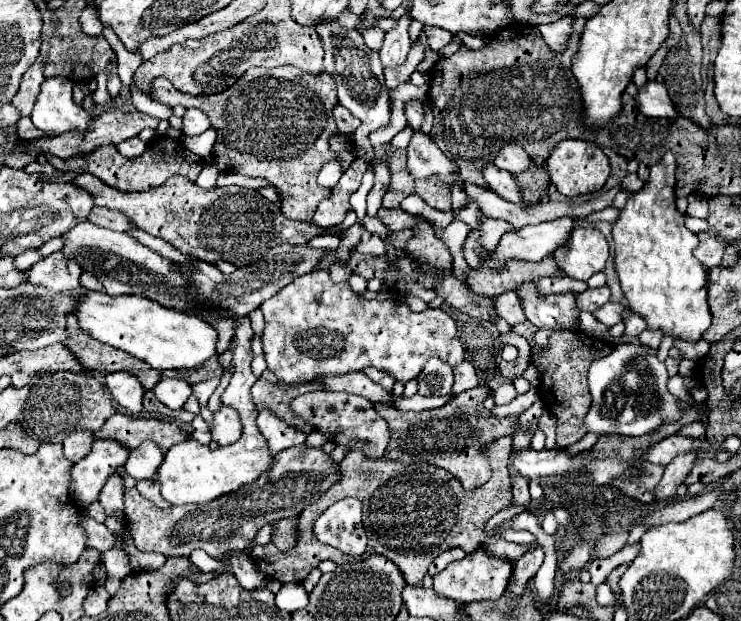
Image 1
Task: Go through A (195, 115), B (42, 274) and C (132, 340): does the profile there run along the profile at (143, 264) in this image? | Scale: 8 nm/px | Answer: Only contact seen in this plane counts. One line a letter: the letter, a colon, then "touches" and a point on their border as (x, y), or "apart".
A: apart
B: touches (73, 258)
C: touches (152, 300)

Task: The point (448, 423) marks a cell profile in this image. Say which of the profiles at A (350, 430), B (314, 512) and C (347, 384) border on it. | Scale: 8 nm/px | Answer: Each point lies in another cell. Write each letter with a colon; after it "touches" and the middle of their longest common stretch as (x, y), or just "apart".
A: touches (388, 428)
B: touches (448, 470)
C: touches (385, 404)

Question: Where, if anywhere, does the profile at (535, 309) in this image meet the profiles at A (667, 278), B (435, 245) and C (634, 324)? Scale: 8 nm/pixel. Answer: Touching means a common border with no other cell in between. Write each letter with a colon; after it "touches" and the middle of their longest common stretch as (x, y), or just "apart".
A: apart
B: apart
C: apart

